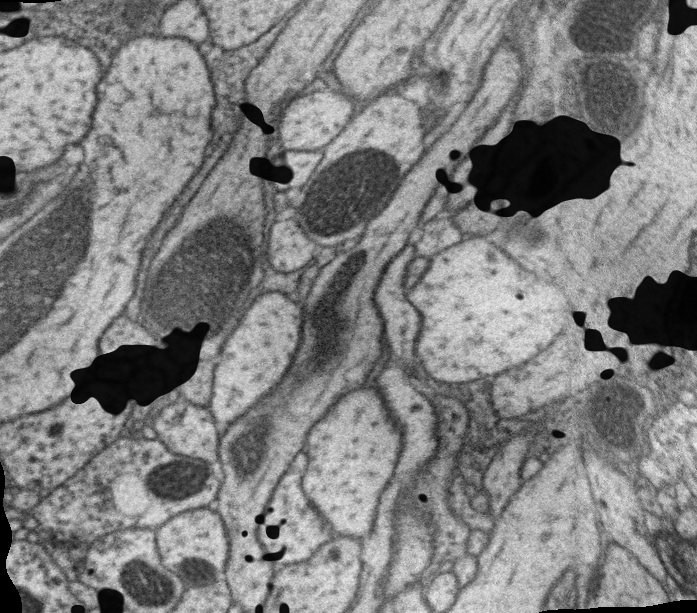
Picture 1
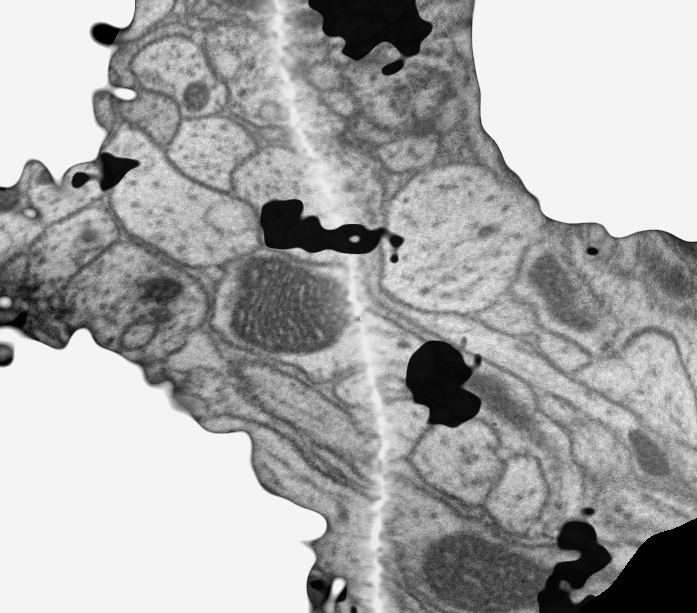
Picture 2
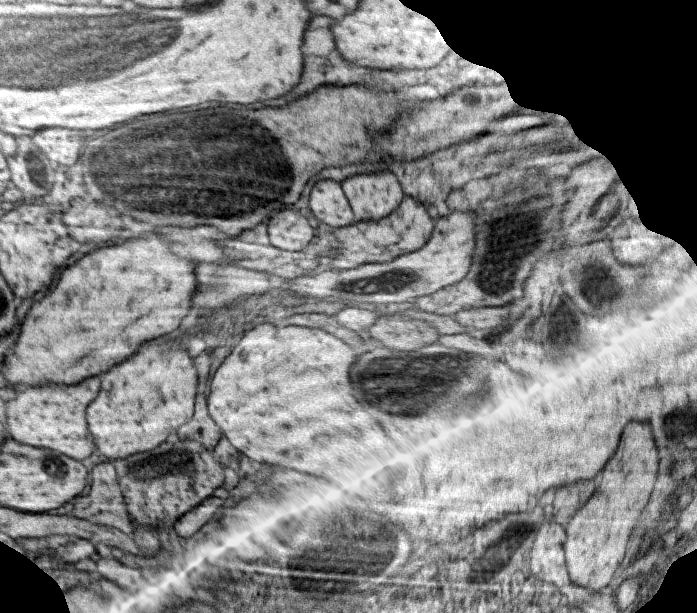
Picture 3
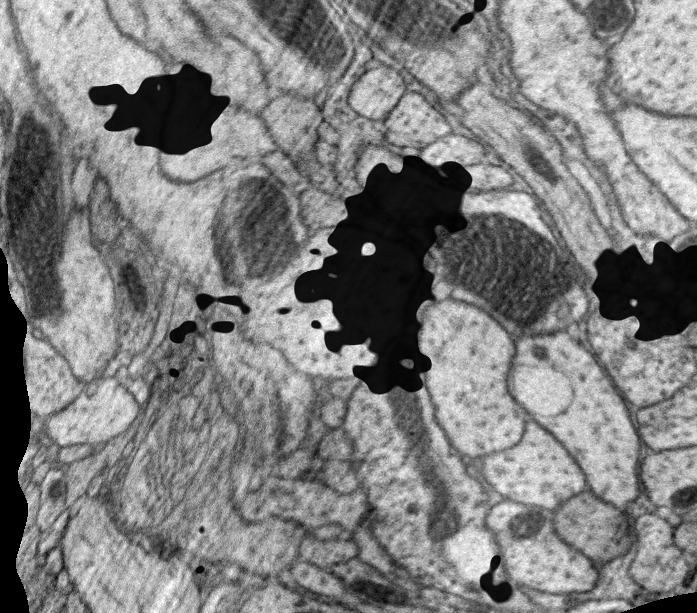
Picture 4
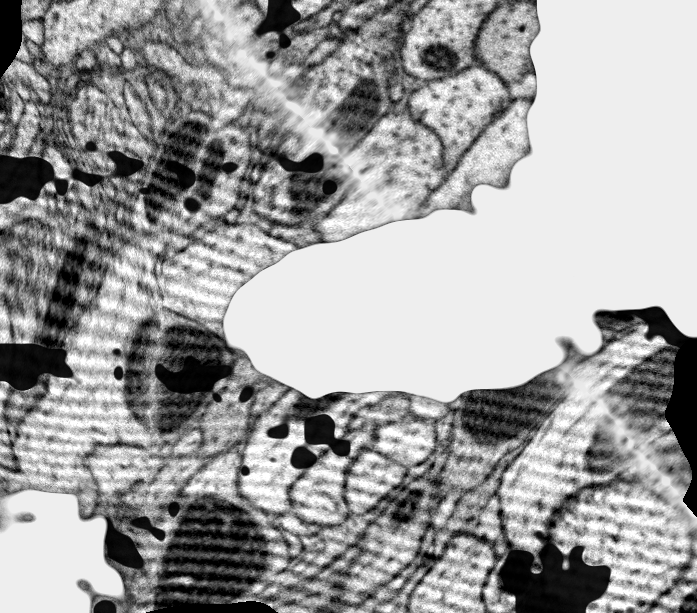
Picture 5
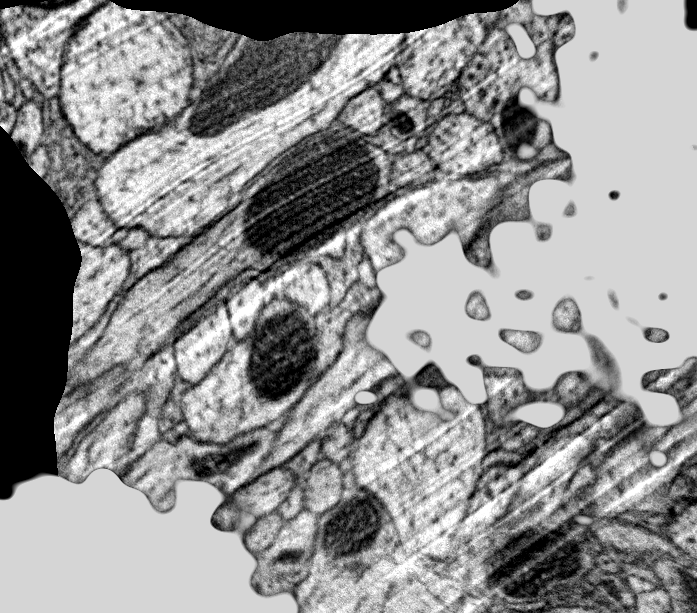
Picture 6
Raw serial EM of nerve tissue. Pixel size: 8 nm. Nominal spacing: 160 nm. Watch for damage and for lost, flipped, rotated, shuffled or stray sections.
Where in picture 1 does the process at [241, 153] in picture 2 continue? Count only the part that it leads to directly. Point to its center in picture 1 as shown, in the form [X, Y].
[291, 531]

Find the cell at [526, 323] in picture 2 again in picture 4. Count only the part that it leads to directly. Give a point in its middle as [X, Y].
[321, 210]

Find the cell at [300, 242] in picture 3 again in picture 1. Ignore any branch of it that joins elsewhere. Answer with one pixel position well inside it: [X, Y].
[287, 250]

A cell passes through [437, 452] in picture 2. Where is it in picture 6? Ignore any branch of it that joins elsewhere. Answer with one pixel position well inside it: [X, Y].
[199, 346]

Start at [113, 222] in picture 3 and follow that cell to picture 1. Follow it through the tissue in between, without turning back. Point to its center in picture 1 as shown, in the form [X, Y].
[196, 383]

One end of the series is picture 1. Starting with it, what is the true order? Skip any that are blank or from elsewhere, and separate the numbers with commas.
1, 6, 3, 5, 4, 2

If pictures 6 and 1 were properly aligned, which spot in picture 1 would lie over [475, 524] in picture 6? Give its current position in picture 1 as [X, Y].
[555, 361]

